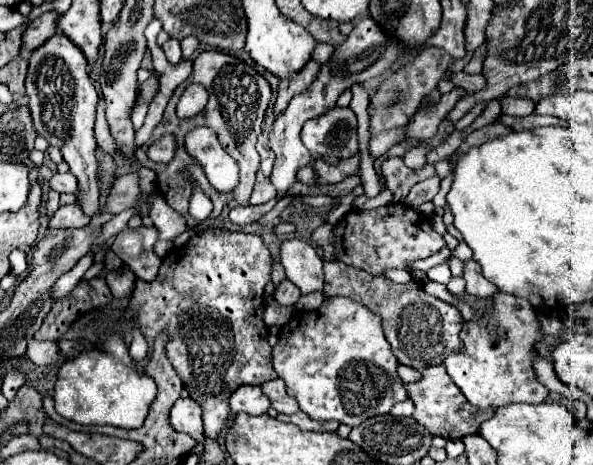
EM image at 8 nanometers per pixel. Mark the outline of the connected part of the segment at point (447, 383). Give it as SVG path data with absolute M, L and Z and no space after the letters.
M431 366L423 370L423 380L407 384L405 386L409 390L409 396L415 404L415 414L413 418L425 426L433 436L441 436L445 440L461 440L469 434L477 434L481 422L485 422L487 418L493 416L493 410L481 410L481 408L473 408L465 396L461 396L461 390L453 384L453 380L449 380L449 374L445 372L443 366Z

